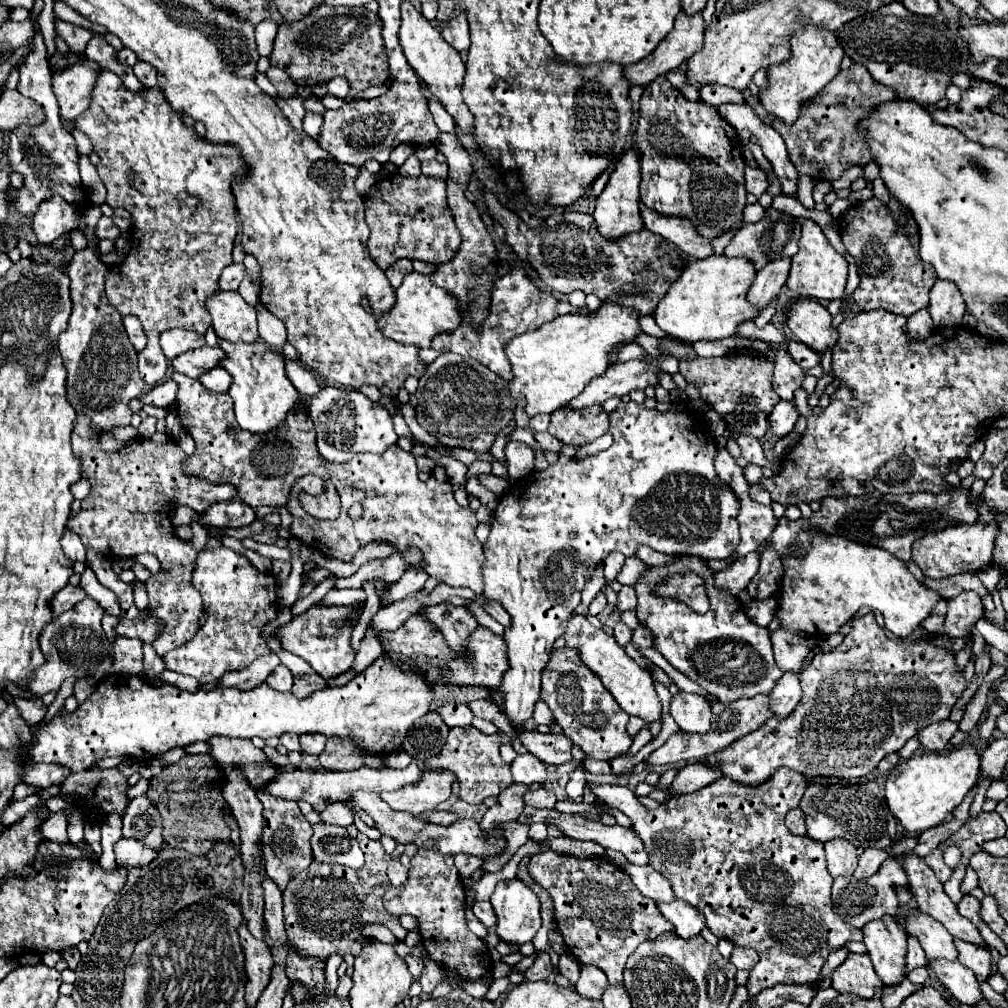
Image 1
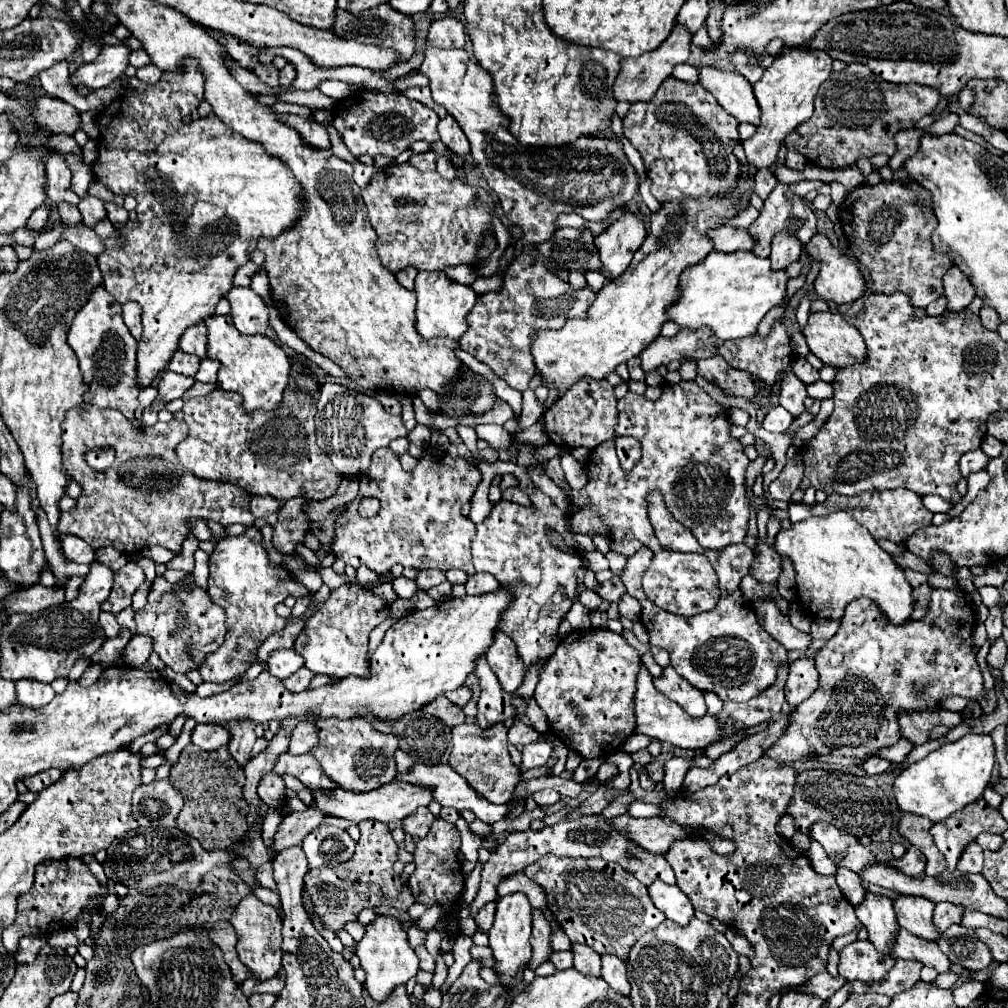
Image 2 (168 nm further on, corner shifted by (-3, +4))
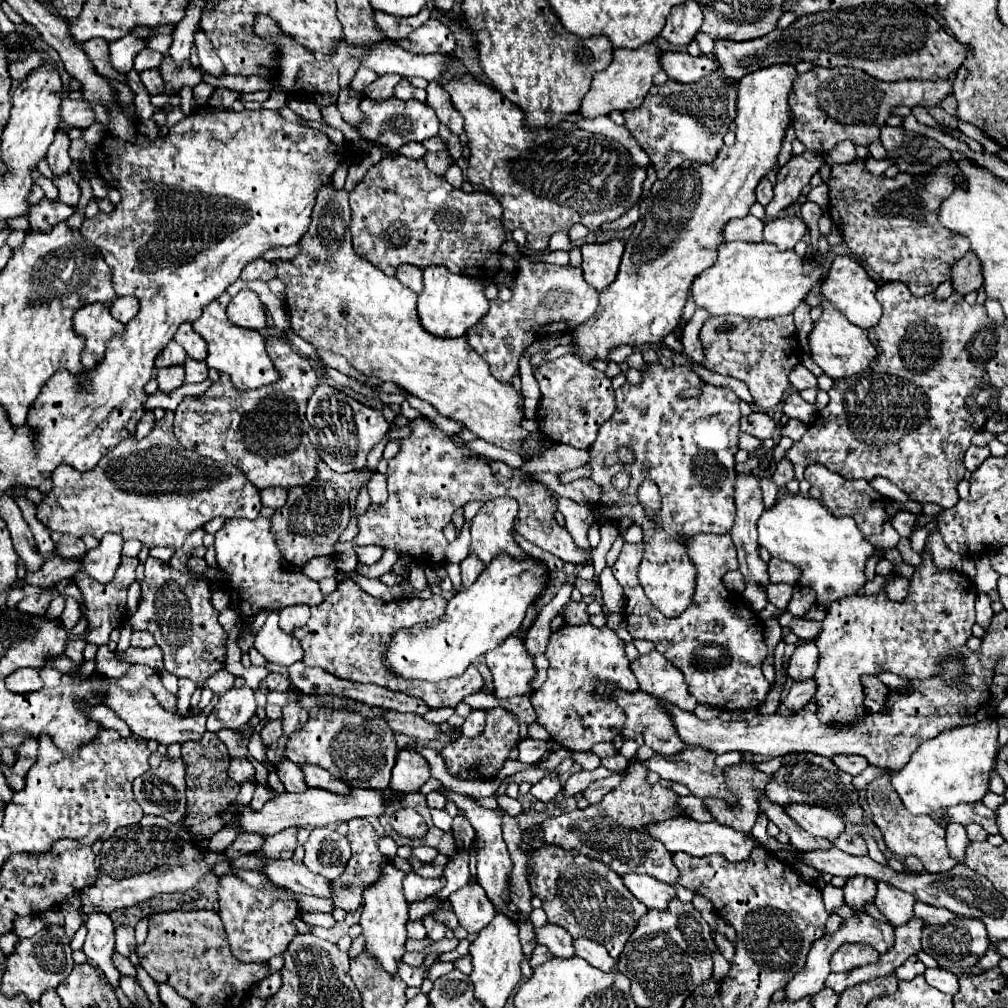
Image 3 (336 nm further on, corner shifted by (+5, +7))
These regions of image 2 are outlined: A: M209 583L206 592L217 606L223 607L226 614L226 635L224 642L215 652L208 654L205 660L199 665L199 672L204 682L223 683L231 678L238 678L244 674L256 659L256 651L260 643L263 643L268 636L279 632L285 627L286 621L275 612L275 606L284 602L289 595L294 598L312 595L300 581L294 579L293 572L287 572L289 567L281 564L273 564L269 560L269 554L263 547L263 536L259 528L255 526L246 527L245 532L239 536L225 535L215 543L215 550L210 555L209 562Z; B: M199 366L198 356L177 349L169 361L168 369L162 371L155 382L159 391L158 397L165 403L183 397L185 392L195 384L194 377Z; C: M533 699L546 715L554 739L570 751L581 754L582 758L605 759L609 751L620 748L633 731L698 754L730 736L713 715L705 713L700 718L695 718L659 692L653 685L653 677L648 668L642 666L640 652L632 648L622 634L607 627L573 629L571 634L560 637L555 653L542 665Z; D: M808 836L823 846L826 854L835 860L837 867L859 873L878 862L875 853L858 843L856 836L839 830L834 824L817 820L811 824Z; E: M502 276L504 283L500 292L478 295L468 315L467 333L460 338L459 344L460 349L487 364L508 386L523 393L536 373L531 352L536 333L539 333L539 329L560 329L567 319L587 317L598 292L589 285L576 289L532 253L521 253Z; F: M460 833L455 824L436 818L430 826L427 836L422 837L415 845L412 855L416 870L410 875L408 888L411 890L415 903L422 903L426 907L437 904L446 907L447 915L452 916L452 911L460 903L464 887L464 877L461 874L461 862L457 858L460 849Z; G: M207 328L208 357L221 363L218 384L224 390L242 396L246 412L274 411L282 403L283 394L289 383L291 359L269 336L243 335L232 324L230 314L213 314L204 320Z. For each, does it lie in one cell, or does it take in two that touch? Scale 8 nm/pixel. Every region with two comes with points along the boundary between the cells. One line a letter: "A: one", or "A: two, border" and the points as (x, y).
A: one
B: two, border (167, 369), (180, 373), (193, 377)
C: two, border (641, 664), (635, 681), (633, 699), (634, 731)
D: two, border (858, 843), (851, 844), (844, 851), (843, 855), (835, 860)
E: one
F: one
G: one

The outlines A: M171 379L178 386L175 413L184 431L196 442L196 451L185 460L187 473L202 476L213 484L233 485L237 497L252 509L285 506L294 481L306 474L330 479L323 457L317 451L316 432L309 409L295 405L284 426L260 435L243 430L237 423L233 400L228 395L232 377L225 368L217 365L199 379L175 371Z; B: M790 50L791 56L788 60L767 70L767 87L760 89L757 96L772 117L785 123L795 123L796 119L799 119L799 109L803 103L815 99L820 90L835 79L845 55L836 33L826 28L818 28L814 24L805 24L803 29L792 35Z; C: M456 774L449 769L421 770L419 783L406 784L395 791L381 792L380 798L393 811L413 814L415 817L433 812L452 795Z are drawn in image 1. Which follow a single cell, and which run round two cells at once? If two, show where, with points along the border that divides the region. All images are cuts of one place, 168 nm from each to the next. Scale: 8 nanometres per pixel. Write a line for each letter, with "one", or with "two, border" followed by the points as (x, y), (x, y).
A: two, border (199, 379), (209, 390), (227, 393)
B: one
C: one

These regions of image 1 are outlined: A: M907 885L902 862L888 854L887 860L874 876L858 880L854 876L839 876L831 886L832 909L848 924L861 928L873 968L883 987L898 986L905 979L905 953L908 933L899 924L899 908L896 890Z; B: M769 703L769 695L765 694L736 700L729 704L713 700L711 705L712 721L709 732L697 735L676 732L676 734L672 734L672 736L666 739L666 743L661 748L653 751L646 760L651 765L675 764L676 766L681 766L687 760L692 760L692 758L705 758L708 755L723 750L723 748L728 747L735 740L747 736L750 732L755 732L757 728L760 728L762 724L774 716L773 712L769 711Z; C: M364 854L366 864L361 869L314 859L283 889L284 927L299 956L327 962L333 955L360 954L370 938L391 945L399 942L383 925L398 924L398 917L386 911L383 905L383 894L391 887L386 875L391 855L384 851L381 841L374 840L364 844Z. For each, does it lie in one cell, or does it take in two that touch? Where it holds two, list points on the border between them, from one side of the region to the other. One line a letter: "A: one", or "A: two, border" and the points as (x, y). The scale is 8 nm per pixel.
A: two, border (897, 919), (890, 915), (884, 915), (879, 919), (872, 919), (861, 929)
B: one
C: two, border (382, 925), (380, 923), (367, 925), (361, 933), (369, 938)

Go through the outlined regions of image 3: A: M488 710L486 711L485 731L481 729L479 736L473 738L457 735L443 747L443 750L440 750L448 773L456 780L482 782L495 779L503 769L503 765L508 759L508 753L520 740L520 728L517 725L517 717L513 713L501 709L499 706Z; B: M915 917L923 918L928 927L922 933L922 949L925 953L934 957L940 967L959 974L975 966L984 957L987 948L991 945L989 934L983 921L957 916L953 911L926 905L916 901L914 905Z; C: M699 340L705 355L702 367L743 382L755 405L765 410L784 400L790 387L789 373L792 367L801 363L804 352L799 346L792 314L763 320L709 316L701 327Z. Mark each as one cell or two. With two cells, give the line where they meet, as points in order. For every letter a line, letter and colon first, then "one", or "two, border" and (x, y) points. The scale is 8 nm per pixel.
A: one
B: two, border (958, 917), (950, 922), (928, 924)
C: one

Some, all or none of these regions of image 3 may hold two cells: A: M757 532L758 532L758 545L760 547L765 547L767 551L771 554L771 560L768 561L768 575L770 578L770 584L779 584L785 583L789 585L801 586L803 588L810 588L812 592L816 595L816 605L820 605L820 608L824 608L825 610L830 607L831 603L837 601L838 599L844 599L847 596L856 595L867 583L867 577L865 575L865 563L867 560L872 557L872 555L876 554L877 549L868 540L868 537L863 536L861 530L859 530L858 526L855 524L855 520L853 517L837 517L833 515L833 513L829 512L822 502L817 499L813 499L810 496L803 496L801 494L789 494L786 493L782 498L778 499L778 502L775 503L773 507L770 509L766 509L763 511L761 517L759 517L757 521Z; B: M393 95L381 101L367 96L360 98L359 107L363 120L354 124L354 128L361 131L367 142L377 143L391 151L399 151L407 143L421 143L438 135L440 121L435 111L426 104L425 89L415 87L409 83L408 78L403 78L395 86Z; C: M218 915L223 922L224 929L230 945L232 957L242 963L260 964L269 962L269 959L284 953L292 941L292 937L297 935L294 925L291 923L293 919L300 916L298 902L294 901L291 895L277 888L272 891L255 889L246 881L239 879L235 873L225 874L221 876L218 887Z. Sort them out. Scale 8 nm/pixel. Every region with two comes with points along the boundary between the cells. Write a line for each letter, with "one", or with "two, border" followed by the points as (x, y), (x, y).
A: two, border (772, 558), (790, 562), (799, 570), (799, 576), (795, 582), (796, 585)
B: two, border (394, 97), (401, 99), (415, 98), (425, 102)
C: one

